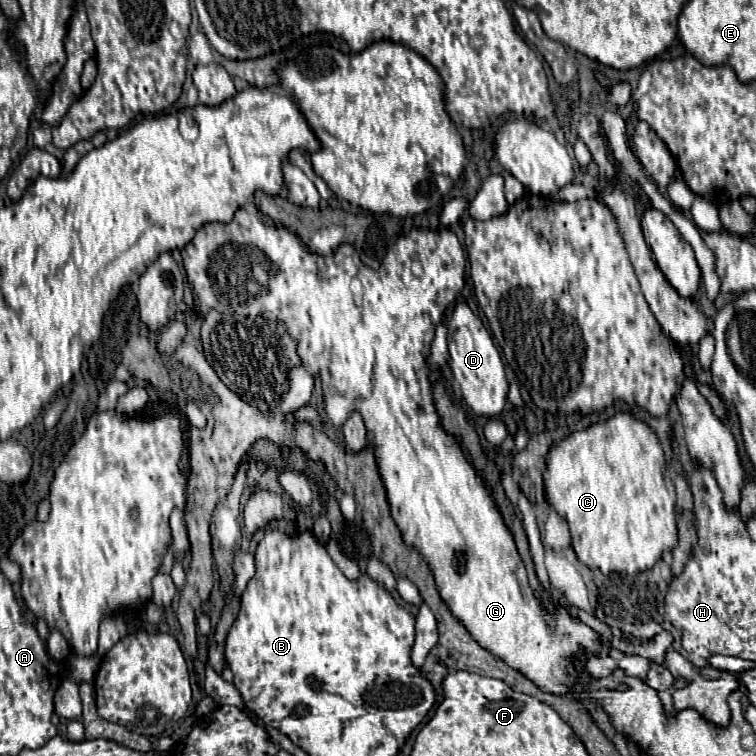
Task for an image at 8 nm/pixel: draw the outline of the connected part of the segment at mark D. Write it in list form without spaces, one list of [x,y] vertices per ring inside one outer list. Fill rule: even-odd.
[[[459,302],[455,306],[453,316],[447,322],[447,340],[451,356],[449,366],[457,384],[461,386],[463,400],[479,416],[497,416],[507,402],[507,390],[509,390],[505,378],[505,366],[491,340],[491,334],[483,326],[481,318],[475,316],[465,302]]]

